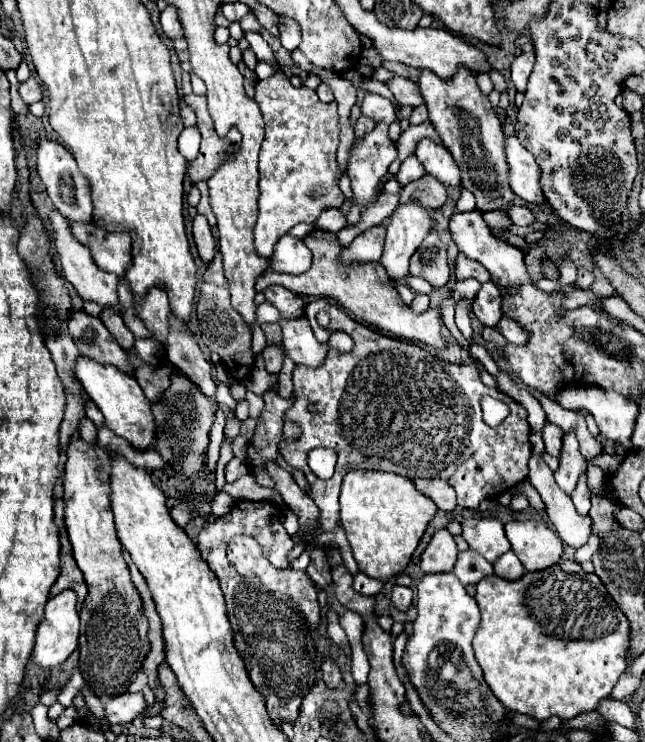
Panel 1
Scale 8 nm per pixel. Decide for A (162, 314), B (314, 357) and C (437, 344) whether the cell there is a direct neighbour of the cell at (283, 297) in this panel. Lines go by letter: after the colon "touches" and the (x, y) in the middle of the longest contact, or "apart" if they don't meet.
A: apart
B: touches (291, 318)
C: touches (284, 286)

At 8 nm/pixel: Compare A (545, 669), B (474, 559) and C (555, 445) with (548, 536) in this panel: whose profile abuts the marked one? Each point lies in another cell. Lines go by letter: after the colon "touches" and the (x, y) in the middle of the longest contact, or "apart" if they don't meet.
A: touches (543, 568)
B: apart
C: apart

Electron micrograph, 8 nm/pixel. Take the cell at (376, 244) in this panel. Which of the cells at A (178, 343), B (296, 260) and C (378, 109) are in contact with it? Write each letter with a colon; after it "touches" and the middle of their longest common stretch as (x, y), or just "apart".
A: apart
B: apart
C: apart

